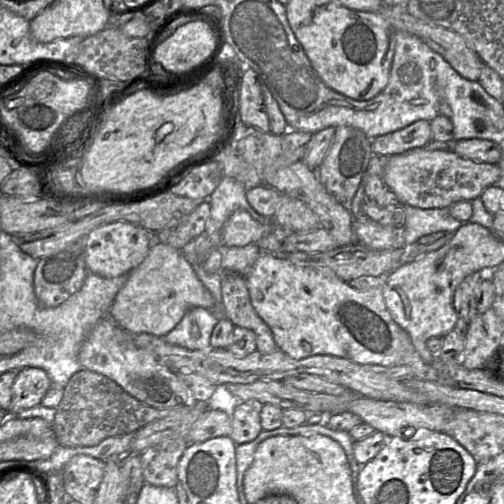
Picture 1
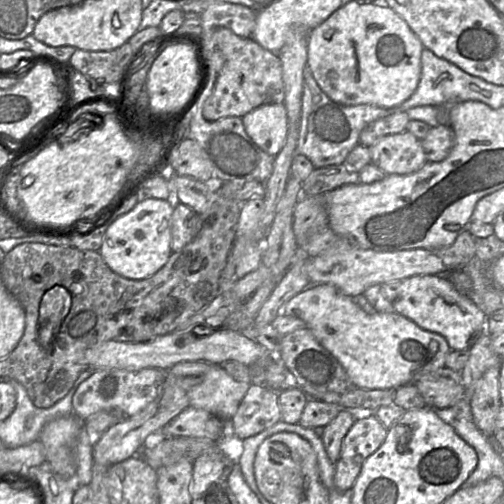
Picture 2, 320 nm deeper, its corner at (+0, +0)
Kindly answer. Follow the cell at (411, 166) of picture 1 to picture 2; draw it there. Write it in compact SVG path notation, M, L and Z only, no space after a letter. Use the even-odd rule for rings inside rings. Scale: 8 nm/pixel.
M406 130L382 137L369 150L371 162L386 175L410 174L427 162L421 140Z

